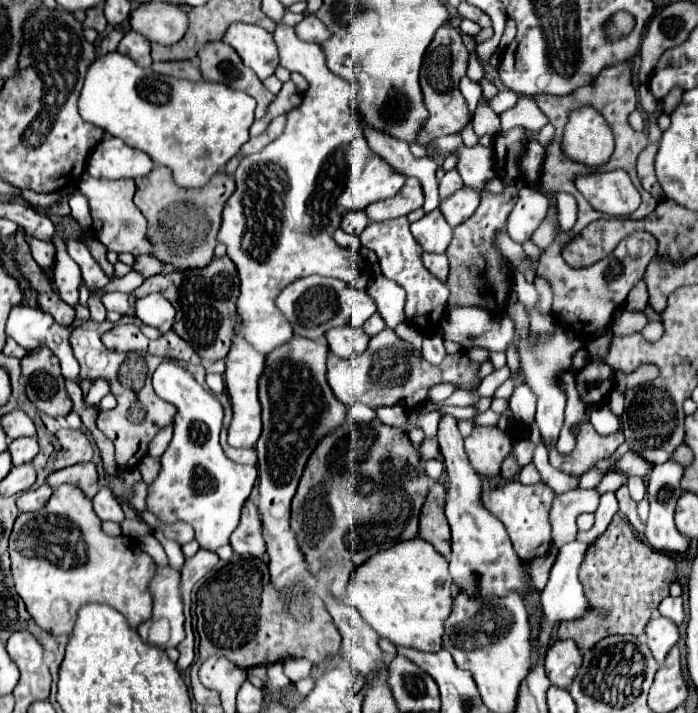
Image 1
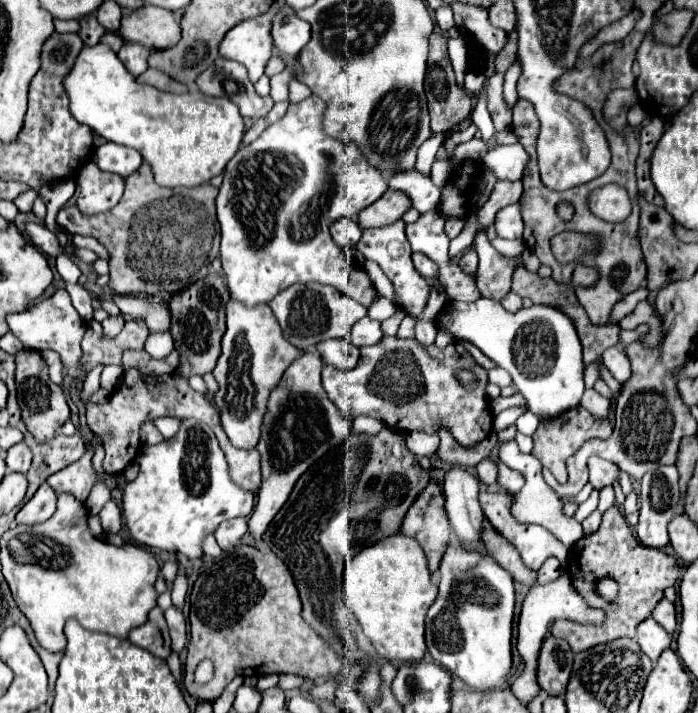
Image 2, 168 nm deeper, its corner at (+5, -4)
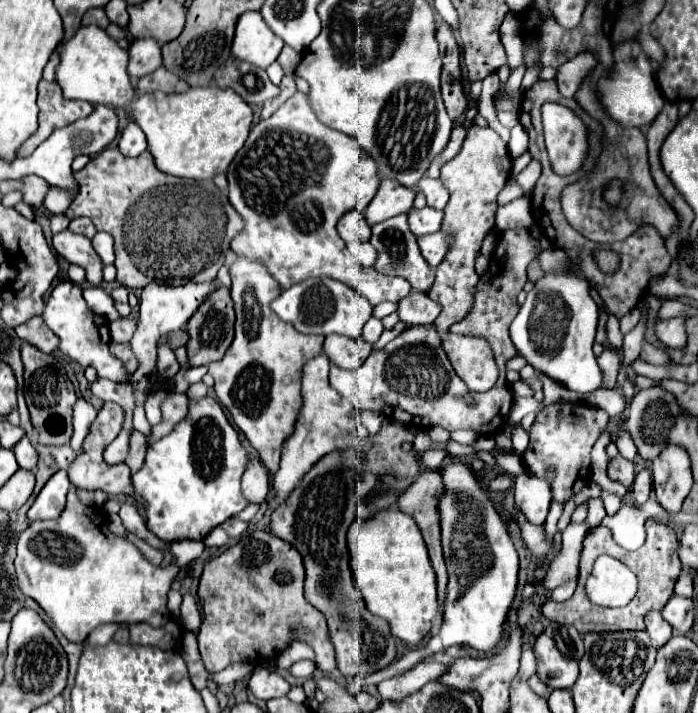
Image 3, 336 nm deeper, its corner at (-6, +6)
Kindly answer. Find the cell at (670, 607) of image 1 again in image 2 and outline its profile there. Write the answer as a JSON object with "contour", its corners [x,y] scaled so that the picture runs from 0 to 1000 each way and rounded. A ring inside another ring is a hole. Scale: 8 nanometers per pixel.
{"contour":[[[947,842],[938,856],[936,856],[936,867],[956,884],[956,886],[967,886],[970,881],[970,858],[967,858],[967,850],[958,844],[958,842]]]}

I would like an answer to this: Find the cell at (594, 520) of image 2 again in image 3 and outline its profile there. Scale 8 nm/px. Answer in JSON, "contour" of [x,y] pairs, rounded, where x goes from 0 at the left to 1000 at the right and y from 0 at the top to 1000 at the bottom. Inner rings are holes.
{"contour":[[[862,687],[862,701],[865,701],[865,710],[868,710],[868,718],[871,721],[883,721],[885,718],[885,712],[888,712],[888,696],[885,693],[874,693],[874,690],[868,690],[868,687]]]}

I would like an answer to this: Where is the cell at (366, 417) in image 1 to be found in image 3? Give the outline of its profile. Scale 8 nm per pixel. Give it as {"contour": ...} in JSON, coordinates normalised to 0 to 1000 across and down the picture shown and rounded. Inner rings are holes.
{"contour":[[[516,578],[516,595],[519,595],[533,612],[544,603],[547,589],[550,589],[547,581],[539,581],[539,578]]]}

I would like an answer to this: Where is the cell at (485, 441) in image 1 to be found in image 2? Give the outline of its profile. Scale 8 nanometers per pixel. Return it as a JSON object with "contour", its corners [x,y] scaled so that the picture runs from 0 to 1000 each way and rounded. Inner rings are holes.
{"contour":[[[549,471],[540,482],[517,488],[517,502],[509,513],[509,519],[486,519],[480,513],[466,513],[463,516],[463,544],[471,555],[471,561],[489,575],[494,586],[509,586],[514,581],[532,583],[546,589],[549,595],[589,606],[612,606],[620,609],[632,595],[640,597],[649,609],[649,614],[663,626],[663,628],[678,628],[689,617],[695,617],[703,606],[703,575],[701,575],[701,561],[695,555],[695,541],[698,541],[698,519],[689,516],[678,499],[658,482],[646,480],[640,488],[603,488],[595,477],[580,477],[569,471]],[[655,519],[672,519],[683,527],[683,539],[678,547],[666,544],[655,533]]]}

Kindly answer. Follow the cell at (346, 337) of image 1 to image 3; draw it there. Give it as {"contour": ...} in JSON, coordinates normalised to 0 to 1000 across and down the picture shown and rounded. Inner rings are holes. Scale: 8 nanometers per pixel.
{"contour":[[[476,468],[476,471],[467,471],[464,477],[464,494],[476,511],[496,516],[496,519],[510,519],[530,499],[533,485],[527,485],[524,480],[513,480],[513,477]]]}

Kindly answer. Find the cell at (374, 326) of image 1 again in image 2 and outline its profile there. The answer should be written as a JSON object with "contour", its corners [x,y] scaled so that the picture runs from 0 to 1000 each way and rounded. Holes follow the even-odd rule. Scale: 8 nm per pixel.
{"contour":[[[517,446],[509,457],[506,457],[506,471],[503,471],[503,480],[517,488],[517,485],[529,485],[529,482],[537,482],[543,480],[549,471],[546,466],[546,454],[540,449],[532,449],[532,446]]]}

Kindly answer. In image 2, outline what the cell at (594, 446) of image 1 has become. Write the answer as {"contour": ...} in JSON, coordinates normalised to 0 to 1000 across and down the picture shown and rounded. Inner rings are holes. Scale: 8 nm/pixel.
{"contour":[[[827,569],[818,572],[815,578],[792,586],[792,589],[775,589],[769,606],[764,609],[764,637],[781,656],[789,659],[789,665],[798,670],[798,676],[812,676],[812,654],[809,645],[815,640],[821,640],[841,617],[847,614],[872,614],[875,612],[875,595],[872,589],[867,589],[867,595],[855,595],[855,589],[850,589],[850,583],[844,583],[844,578],[838,578],[838,572]]]}

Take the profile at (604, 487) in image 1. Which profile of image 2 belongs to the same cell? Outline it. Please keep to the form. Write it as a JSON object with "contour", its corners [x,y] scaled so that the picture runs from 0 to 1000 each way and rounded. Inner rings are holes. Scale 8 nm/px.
{"contour":[[[850,687],[847,690],[847,696],[827,712],[827,718],[824,718],[824,729],[835,729],[835,727],[841,727],[850,715],[855,715],[855,701],[858,701],[858,690],[855,687]]]}

